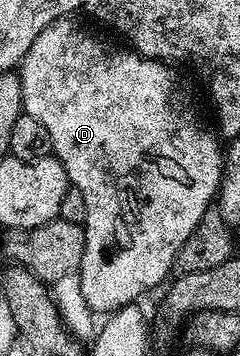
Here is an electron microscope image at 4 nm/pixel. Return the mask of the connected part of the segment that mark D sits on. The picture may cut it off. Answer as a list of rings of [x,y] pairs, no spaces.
[[[63,18],[52,22],[42,31],[40,38],[32,42],[32,50],[28,50],[20,65],[22,106],[25,115],[36,118],[44,126],[44,130],[48,130],[54,147],[53,155],[57,156],[64,166],[71,185],[78,188],[80,194],[84,194],[84,203],[88,205],[88,218],[84,225],[86,230],[84,258],[80,262],[77,273],[82,277],[84,298],[88,302],[90,311],[95,314],[109,314],[126,304],[135,303],[139,299],[137,296],[152,291],[166,275],[170,276],[174,272],[174,259],[180,246],[188,242],[188,234],[196,230],[196,222],[200,222],[200,218],[204,218],[204,214],[215,203],[218,187],[222,184],[224,167],[224,152],[221,147],[218,149],[219,137],[202,125],[201,118],[194,113],[193,106],[186,101],[186,96],[182,93],[177,78],[174,77],[175,69],[169,63],[141,56],[129,47],[121,47],[110,48],[108,41],[85,32],[74,18]]]

